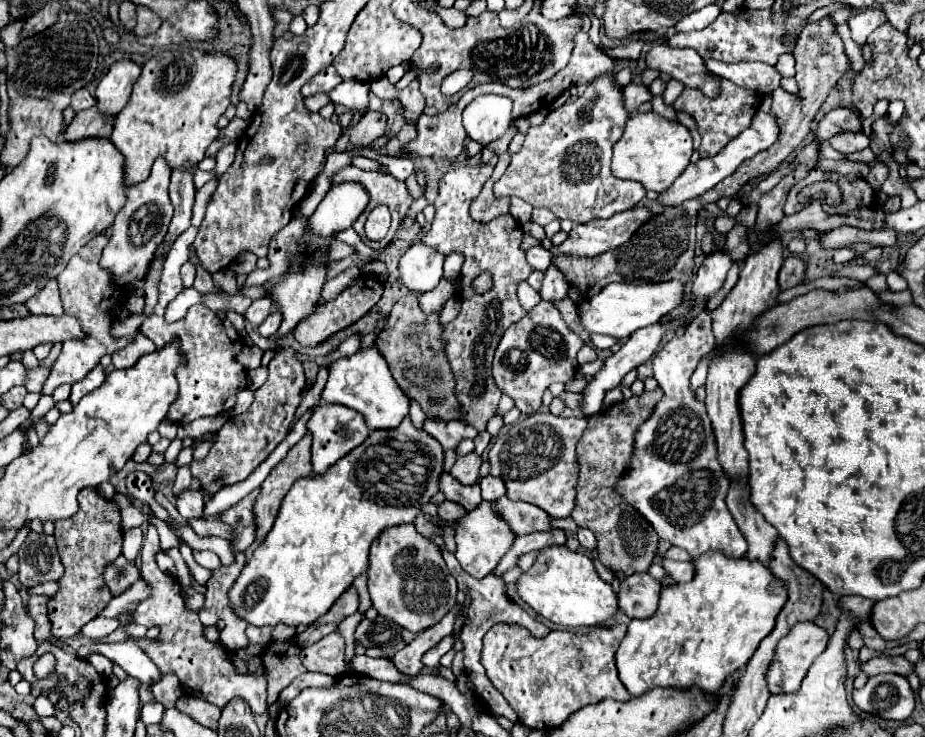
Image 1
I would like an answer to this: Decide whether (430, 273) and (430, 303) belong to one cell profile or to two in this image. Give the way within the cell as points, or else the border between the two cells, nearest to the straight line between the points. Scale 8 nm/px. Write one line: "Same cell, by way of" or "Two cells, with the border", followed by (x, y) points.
Two cells, with the border (419, 294), (431, 292), (432, 290), (434, 290), (436, 286), (438, 286), (440, 280), (443, 278)

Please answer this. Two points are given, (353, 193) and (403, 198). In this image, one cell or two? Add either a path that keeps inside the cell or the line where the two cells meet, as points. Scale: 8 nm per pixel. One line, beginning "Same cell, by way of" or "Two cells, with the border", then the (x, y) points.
Two cells, with the border (331, 185), (355, 182), (360, 183), (364, 190), (368, 192), (370, 197), (369, 204), (364, 208), (360, 216), (357, 217), (352, 227)

